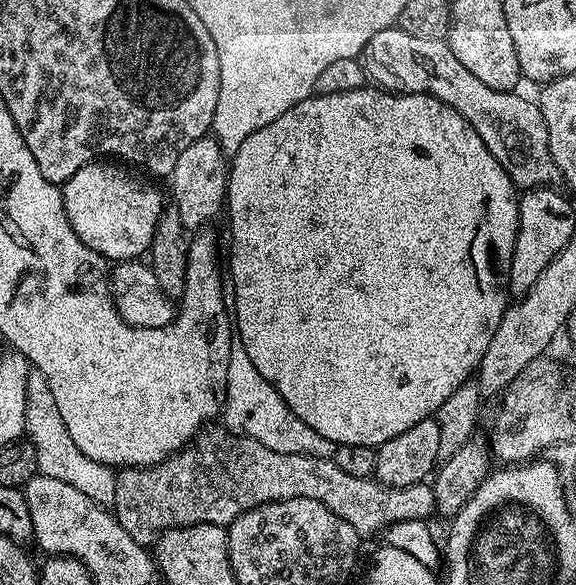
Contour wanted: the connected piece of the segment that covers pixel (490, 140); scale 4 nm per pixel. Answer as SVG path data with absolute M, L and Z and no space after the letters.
M397 27L382 29L377 31L377 35L373 35L373 39L369 39L369 43L362 51L361 60L364 74L370 80L372 77L375 80L372 82L378 88L385 89L388 93L424 93L433 99L441 99L441 103L453 107L453 111L457 111L457 115L461 115L461 119L465 119L465 123L469 123L469 127L473 127L473 131L481 135L481 143L489 147L493 159L501 163L501 167L510 175L516 188L523 191L541 189L554 186L560 180L557 163L553 163L553 155L549 151L549 131L545 127L545 119L538 104L532 98L530 101L529 98L522 97L522 92L493 91L493 87L481 83L481 79L475 78L460 63L457 55L453 55L446 40L416 39L415 36L408 35L406 31L401 31Z

